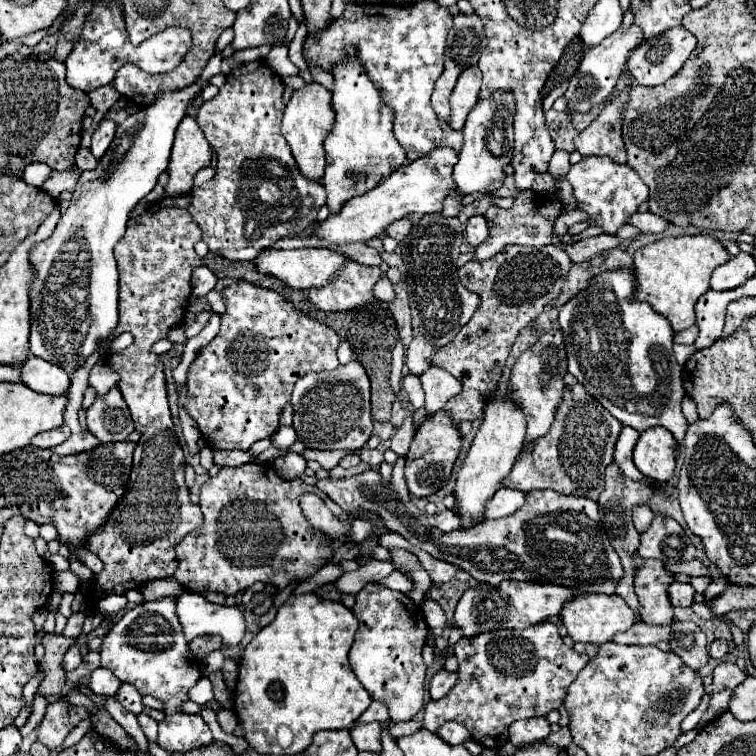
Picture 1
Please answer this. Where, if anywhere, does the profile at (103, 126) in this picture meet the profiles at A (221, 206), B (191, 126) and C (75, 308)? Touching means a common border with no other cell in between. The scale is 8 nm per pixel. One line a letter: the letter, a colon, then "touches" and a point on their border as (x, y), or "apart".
A: apart
B: apart
C: touches (111, 142)

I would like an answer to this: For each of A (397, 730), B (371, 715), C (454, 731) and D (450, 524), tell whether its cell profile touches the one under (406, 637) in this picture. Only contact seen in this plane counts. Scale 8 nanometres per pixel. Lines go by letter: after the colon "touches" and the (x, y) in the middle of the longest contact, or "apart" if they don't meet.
A: touches (401, 720)
B: touches (385, 705)
C: apart
D: apart

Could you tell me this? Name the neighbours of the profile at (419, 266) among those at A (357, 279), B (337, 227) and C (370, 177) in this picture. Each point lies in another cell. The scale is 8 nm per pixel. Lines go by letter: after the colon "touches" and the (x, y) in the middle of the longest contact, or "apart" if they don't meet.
A: apart
B: touches (424, 213)
C: apart

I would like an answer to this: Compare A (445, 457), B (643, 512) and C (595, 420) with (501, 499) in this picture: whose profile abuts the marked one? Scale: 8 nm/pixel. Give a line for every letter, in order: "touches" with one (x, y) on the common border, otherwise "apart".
A: apart
B: apart
C: touches (515, 489)

